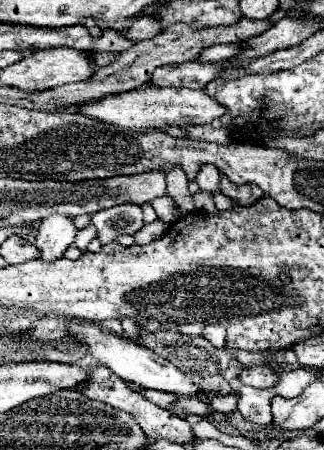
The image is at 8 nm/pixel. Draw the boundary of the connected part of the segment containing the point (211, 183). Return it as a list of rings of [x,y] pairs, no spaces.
[[[206,165],[202,173],[198,173],[198,187],[206,193],[216,193],[220,191],[220,173],[212,165]]]

